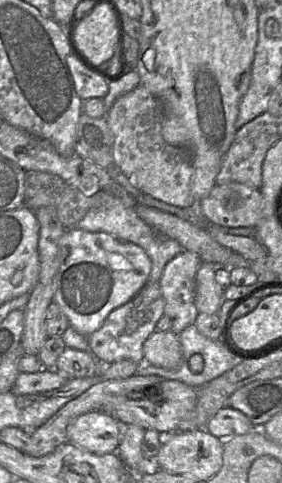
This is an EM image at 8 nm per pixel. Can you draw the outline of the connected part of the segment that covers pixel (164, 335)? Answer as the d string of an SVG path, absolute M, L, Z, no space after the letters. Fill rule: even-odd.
M172 330L154 331L144 342L143 354L144 363L164 369L174 369L182 359L179 335Z

